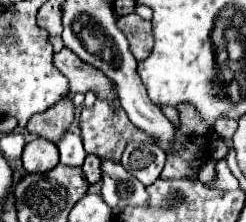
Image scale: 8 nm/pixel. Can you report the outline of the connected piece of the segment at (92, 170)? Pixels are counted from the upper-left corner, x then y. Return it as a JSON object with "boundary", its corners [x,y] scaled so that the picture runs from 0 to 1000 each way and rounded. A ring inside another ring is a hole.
{"boundary":[[[358,698],[358,707],[350,707],[350,725],[341,725],[341,743],[333,743],[333,770],[341,770],[358,824],[407,815],[407,734],[415,734],[415,716],[390,707],[390,698]]]}

